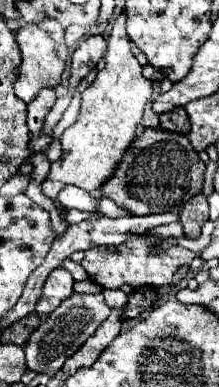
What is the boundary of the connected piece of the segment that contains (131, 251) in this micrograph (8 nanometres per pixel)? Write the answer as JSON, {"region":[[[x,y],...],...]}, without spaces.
{"region":[[[138,235],[118,247],[94,247],[84,251],[82,267],[86,269],[90,279],[104,289],[120,289],[124,285],[130,285],[134,289],[140,289],[140,287],[158,289],[162,285],[172,285],[174,273],[182,265],[192,263],[192,259],[196,257],[194,251],[188,251],[180,245],[170,245],[164,251],[160,249],[160,245],[162,245],[162,239]]]}

